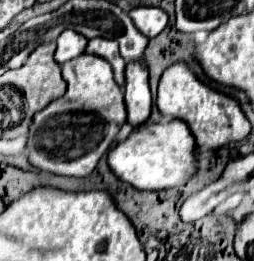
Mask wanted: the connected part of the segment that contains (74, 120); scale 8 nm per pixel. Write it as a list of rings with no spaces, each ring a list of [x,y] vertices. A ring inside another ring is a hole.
[[[81,54],[63,64],[67,92],[35,114],[27,134],[29,162],[47,172],[63,176],[87,176],[95,170],[103,154],[109,152],[117,132],[125,124],[127,112],[123,90],[115,84],[111,64],[101,56]]]

